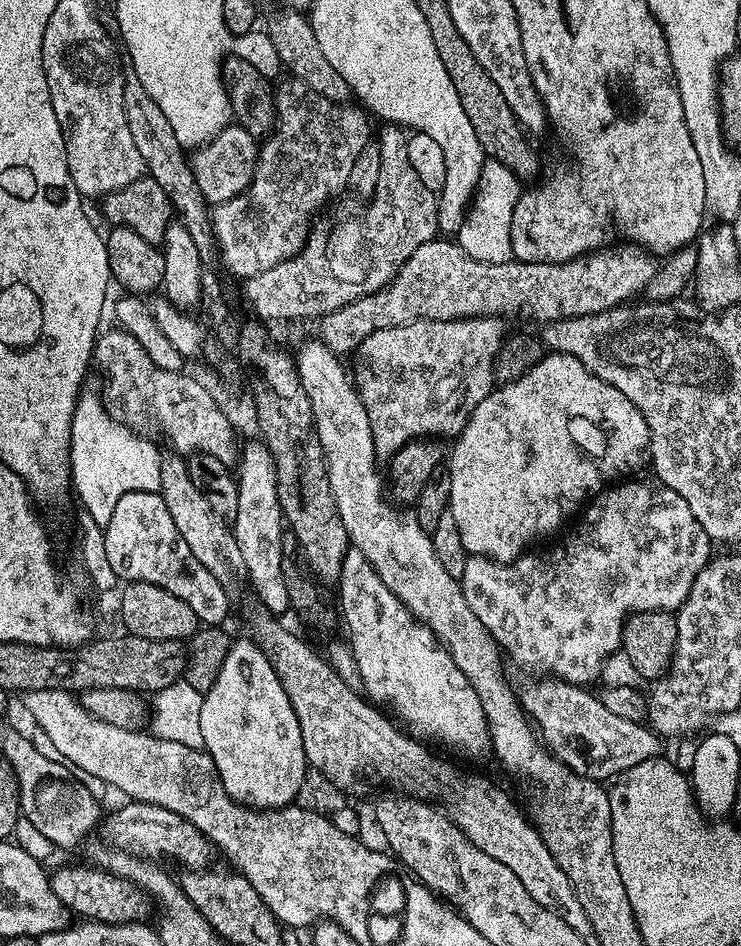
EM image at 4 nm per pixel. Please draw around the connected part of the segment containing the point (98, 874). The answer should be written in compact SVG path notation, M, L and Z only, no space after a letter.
M68 864L51 873L52 889L69 913L98 924L135 924L147 921L150 897L134 882L100 868L86 868L82 864Z

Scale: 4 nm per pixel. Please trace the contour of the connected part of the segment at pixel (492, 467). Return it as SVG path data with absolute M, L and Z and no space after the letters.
M549 351L536 364L533 364L528 371L521 374L516 380L501 383L490 395L482 398L478 406L468 416L466 426L455 437L453 448L450 448L450 455L446 460L446 471L450 482L450 498L448 499L448 511L454 514L454 522L458 525L458 535L462 538L462 546L469 556L485 556L491 560L496 560L499 564L509 564L512 560L517 560L519 556L525 555L527 544L535 542L539 536L544 536L547 532L556 532L568 519L581 511L582 506L598 492L605 488L631 477L640 467L645 467L648 450L648 426L642 410L622 394L614 386L610 386L602 378L598 378L595 372L586 370L578 358L570 354Z

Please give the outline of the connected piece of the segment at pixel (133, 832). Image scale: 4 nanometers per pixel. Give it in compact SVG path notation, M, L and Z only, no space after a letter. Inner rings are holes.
M141 800L124 802L117 812L103 817L98 828L99 835L104 835L112 843L113 849L131 852L134 856L143 856L153 862L173 860L181 864L184 870L204 870L209 867L214 853L214 845L186 818L174 814L174 810L166 810L157 804L147 804Z

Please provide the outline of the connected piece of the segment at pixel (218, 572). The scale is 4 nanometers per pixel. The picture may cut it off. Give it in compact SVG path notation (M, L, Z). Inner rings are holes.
M180 454L165 455L161 459L162 482L159 494L166 502L166 510L170 510L170 518L174 518L174 526L178 526L178 534L182 534L186 546L190 546L190 554L218 578L223 588L231 589L245 575L244 563L242 562L242 550L238 550L236 535L233 534L229 521L218 518L214 509L202 498L202 490L194 486L190 478L185 457Z

